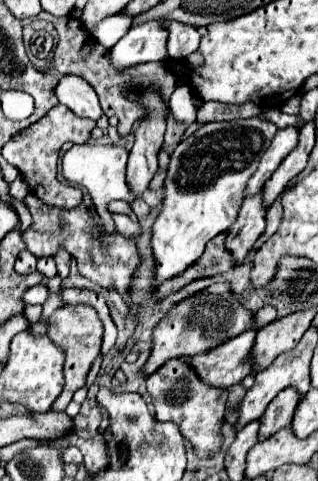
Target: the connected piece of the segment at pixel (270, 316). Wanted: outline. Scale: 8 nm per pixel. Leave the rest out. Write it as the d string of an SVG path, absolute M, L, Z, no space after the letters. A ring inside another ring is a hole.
M266 305L264 309L260 309L258 313L256 313L256 323L258 323L258 327L264 327L264 325L268 325L268 323L272 323L274 319L276 319L276 309L272 307L272 305Z

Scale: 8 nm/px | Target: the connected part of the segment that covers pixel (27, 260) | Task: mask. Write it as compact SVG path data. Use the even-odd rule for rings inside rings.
M22 251L16 259L16 273L26 275L26 273L34 273L36 271L36 257L28 251Z

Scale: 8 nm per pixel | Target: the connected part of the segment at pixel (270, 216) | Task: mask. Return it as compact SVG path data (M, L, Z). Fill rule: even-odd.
M280 197L272 205L272 209L266 213L265 231L255 242L251 251L258 250L274 234L274 231L278 229L278 223L280 223Z

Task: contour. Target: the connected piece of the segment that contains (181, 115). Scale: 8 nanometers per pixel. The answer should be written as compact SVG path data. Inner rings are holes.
M178 87L170 97L170 113L176 117L176 121L192 125L196 121L196 111L198 109L192 105L190 87Z

